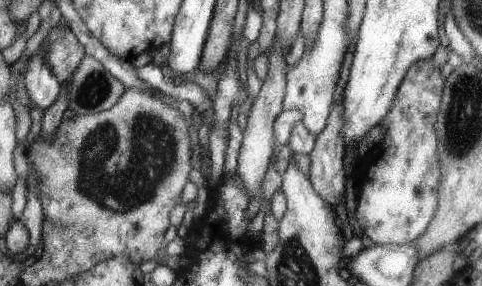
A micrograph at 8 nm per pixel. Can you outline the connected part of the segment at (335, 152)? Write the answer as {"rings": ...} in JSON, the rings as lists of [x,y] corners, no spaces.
{"rings":[[[343,94],[337,95],[333,107],[329,112],[329,117],[325,126],[325,129],[316,135],[314,141],[313,151],[310,153],[310,180],[311,185],[314,185],[315,191],[334,207],[338,203],[343,203],[345,197],[344,188],[347,180],[345,171],[343,171],[343,158],[345,155],[345,139],[343,139],[343,123],[345,123],[345,117],[343,117]]]}

